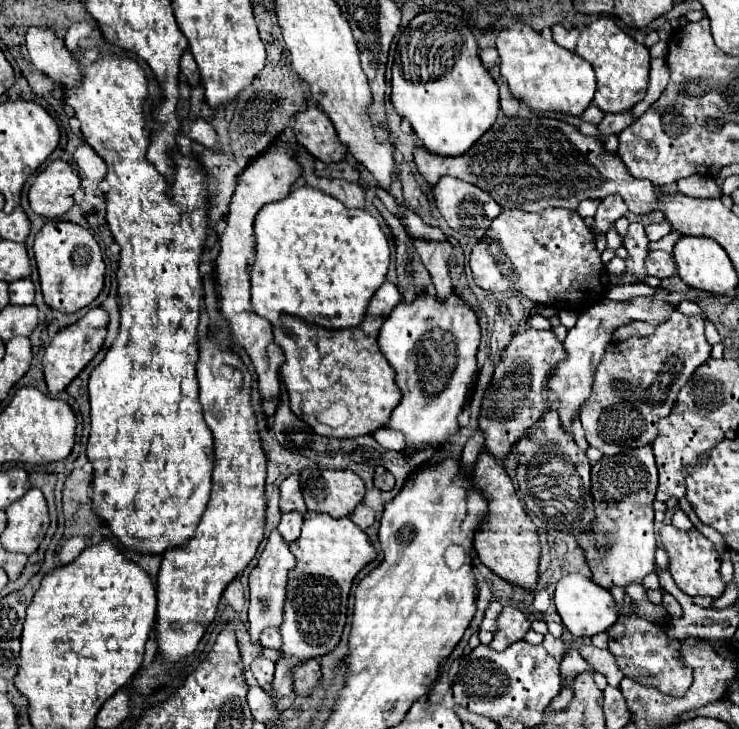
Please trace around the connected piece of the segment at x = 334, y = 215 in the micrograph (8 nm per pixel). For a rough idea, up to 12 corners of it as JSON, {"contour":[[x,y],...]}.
{"contour":[[314,187],[254,221],[252,307],[356,327],[386,281],[376,217]]}

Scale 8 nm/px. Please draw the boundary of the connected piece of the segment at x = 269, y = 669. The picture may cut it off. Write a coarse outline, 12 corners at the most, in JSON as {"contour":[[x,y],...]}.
{"contour":[[256,657],[250,665],[258,685],[270,693],[274,661]]}

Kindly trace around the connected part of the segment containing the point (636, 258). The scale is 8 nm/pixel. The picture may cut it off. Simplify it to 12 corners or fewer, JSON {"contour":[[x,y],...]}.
{"contour":[[630,223],[624,247],[626,271],[646,281],[648,237],[642,223]]}

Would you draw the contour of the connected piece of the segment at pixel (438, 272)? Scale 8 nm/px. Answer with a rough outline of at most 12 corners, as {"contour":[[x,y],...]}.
{"contour":[[414,241],[428,269],[436,295],[444,301],[452,291],[448,257],[452,243]]}

